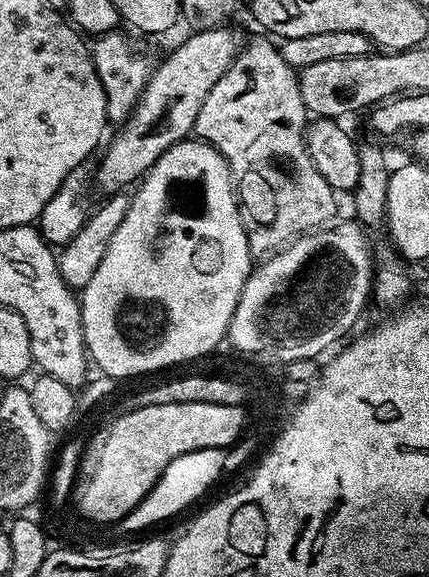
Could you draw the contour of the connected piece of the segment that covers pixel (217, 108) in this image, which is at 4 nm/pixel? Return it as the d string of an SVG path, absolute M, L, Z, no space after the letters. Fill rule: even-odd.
M262 37L253 39L248 46L246 43L245 58L247 54L247 62L236 60L227 69L225 76L221 76L221 80L217 80L217 84L213 84L209 96L205 96L205 104L201 104L201 112L197 112L193 134L198 141L208 142L225 159L227 166L231 169L231 181L235 187L235 196L239 199L239 215L243 221L245 236L247 237L247 243L249 244L252 255L270 256L275 251L282 250L288 242L294 242L299 235L306 234L316 228L322 227L324 224L330 223L332 221L330 218L335 214L335 198L337 198L337 194L336 191L332 190L330 184L327 183L325 176L321 176L321 172L317 172L317 164L313 164L313 160L307 151L307 139L305 135L309 125L309 111L305 100L301 96L299 75L292 66L285 64L278 45L270 37Z

